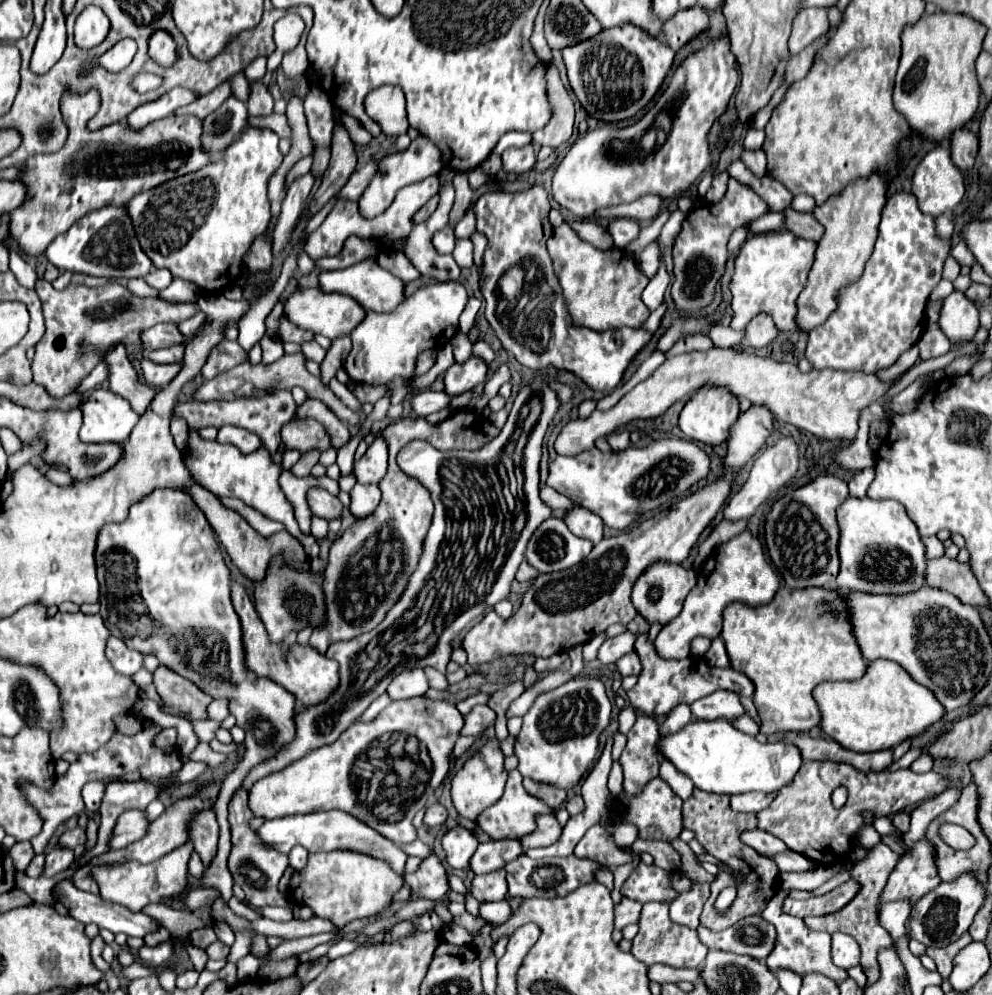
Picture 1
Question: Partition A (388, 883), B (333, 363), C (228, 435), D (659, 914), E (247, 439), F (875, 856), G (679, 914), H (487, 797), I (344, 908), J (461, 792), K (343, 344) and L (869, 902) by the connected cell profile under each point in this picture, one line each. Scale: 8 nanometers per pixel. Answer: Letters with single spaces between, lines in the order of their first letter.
A I
B K
C E
D
F L
G
H J

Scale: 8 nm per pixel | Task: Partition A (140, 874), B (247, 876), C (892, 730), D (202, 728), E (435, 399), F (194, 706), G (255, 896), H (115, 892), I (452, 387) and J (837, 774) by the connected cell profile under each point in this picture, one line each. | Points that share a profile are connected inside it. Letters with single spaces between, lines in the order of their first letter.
A H
B G
C
D
E
F
I
J

